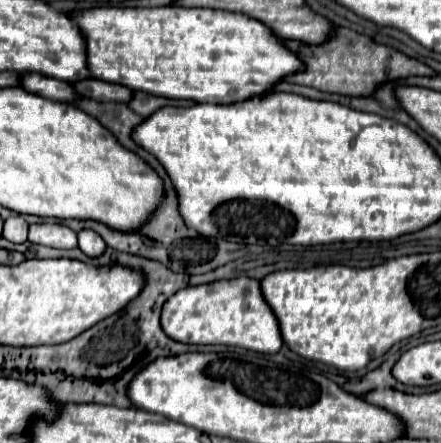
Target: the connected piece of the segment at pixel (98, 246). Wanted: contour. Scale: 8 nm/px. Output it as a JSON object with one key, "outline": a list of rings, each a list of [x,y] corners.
{"outline":[[[81,229],[77,235],[79,235],[79,247],[81,247],[81,251],[87,253],[89,257],[101,255],[105,251],[105,247],[107,247],[105,241],[101,239],[101,235],[97,235],[91,229]]]}

